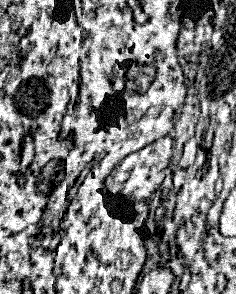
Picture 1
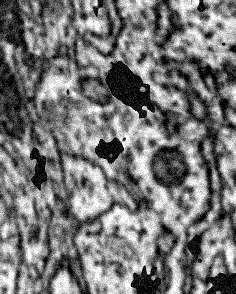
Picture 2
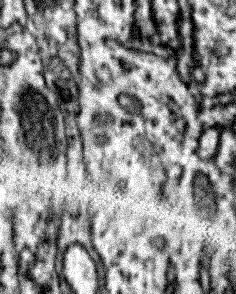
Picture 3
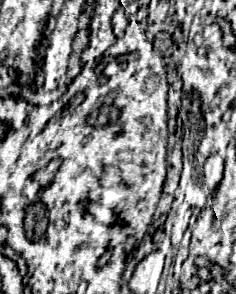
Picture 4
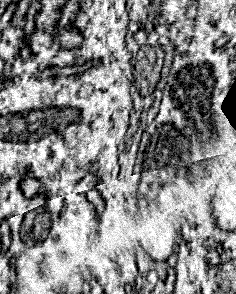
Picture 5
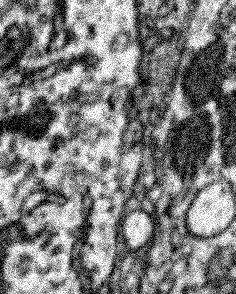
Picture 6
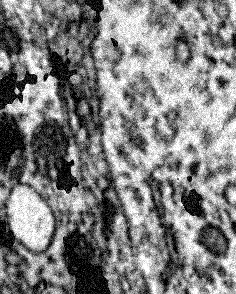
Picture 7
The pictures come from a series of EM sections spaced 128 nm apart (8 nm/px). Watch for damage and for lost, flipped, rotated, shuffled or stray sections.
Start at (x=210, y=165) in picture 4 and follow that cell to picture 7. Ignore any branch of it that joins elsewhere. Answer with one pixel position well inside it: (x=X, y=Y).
(x=31, y=221)

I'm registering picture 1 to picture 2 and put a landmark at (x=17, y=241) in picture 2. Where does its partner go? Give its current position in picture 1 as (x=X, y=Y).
(x=214, y=229)

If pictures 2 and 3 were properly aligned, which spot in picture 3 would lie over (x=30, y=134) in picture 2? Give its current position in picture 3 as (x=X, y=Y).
(x=58, y=143)

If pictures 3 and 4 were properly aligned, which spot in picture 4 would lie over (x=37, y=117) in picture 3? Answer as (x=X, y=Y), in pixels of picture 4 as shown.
(x=195, y=101)

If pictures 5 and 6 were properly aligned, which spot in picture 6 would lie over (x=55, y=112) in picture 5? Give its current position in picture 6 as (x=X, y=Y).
(x=62, y=107)

